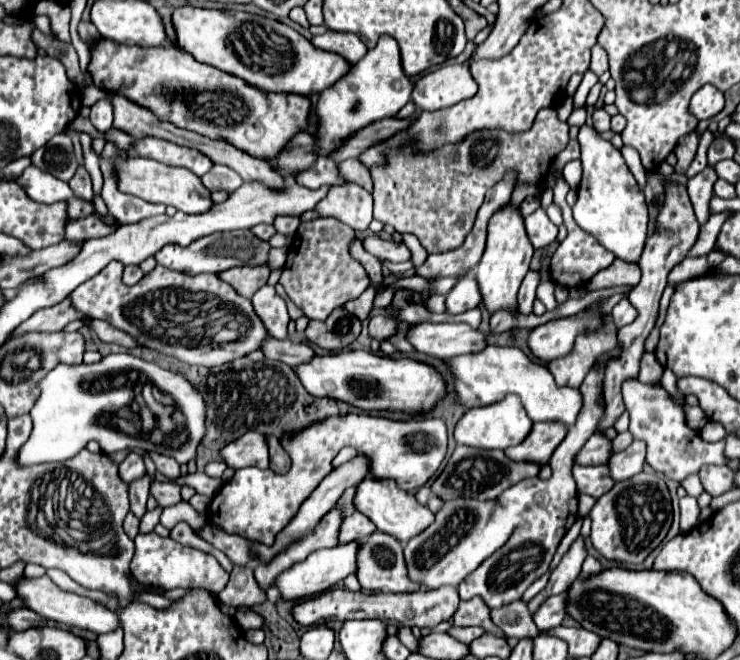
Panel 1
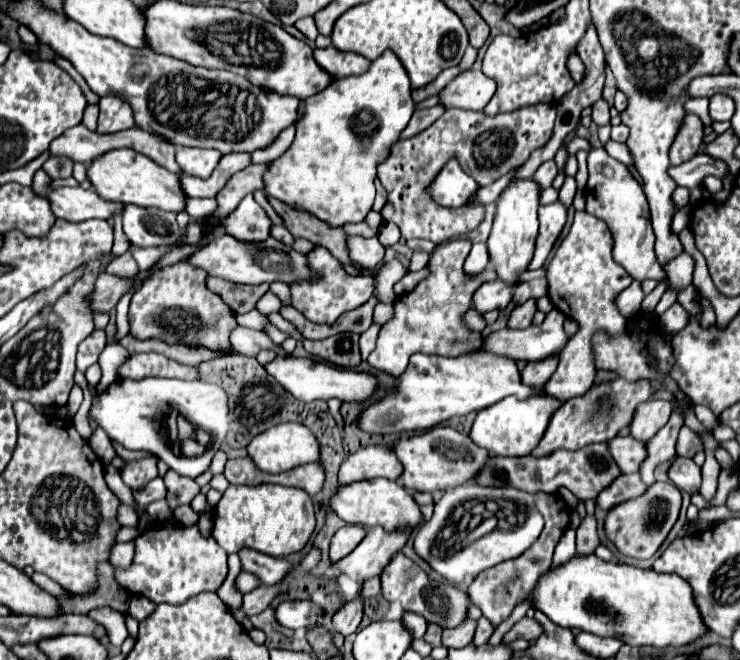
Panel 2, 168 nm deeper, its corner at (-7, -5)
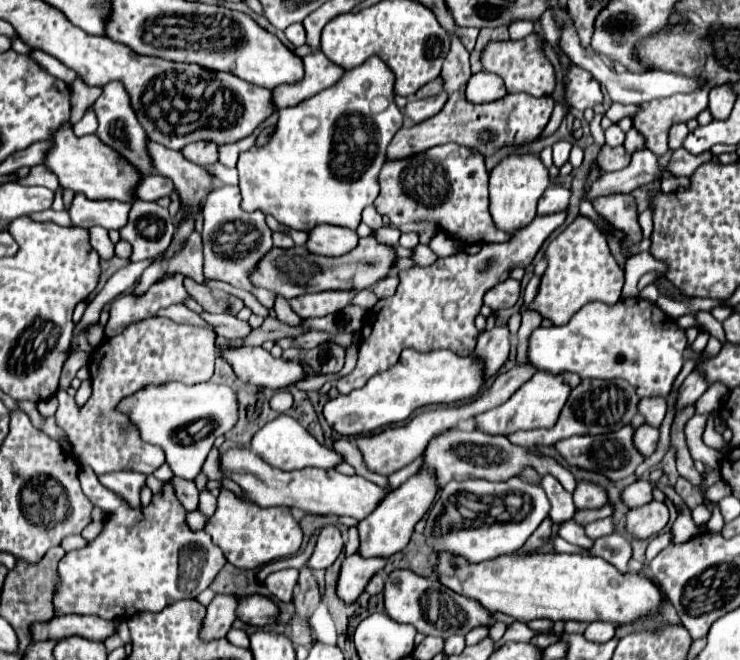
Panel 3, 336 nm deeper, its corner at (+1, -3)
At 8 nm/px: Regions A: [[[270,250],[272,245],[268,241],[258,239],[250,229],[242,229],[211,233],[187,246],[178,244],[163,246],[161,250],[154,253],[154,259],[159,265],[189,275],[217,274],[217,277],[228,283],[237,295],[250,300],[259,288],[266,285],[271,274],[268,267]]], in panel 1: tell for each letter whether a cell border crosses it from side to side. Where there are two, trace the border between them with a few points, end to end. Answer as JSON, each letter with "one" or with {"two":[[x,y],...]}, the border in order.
{"A":{"two":[[267,264],[234,266],[217,274]]}}

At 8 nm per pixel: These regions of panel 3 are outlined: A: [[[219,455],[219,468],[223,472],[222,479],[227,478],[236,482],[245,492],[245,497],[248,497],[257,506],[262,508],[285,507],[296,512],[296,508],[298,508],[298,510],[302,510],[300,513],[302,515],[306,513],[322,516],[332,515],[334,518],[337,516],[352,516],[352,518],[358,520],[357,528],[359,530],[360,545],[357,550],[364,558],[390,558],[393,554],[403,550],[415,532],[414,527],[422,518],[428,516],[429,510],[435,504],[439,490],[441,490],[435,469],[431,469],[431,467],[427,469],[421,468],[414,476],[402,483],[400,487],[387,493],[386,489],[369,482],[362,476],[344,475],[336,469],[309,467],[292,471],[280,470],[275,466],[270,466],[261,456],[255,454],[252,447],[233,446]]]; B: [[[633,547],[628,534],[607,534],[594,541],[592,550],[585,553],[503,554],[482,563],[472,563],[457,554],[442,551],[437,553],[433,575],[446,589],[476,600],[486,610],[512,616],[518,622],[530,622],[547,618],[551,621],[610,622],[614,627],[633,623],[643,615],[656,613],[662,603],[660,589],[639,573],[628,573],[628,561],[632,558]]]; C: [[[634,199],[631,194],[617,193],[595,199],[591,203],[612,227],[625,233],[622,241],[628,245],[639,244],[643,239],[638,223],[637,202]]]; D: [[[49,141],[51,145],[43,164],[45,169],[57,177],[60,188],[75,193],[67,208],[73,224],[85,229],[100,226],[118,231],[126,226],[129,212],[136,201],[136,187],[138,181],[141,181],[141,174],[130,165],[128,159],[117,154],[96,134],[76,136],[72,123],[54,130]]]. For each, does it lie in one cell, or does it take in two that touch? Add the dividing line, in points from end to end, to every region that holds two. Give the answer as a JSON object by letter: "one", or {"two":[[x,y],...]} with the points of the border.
{"A":{"two":[[387,493],[371,512],[359,521]]},"B":{"two":[[587,553],[602,557],[621,572],[627,573]]},"C":"one","D":{"two":[[75,193],[82,193],[94,200],[110,199],[133,202]]}}

